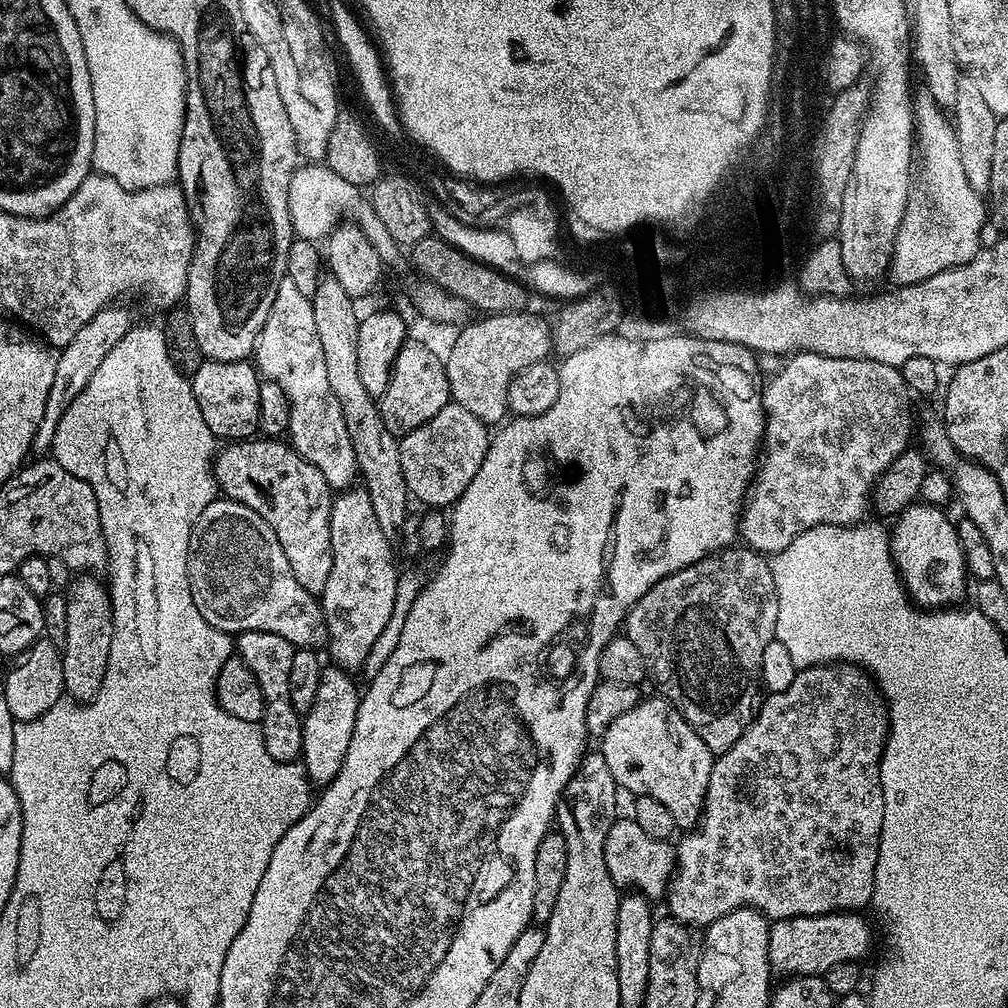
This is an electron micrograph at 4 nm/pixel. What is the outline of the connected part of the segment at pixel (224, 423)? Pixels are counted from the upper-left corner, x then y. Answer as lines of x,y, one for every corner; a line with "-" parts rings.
205,359
198,370
191,373
190,383
198,410
202,410
202,418
206,418
206,426
210,426
213,437
221,441
224,439
224,442
239,442
257,435
260,428
258,402
262,380
251,363

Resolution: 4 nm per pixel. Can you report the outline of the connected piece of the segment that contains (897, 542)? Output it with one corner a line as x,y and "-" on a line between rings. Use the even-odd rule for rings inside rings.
923,502
904,509
895,517
893,524
896,525
891,525
890,528
892,561
896,563
900,581
908,591
912,603
925,610
943,610
959,605
963,596
965,599
970,577
964,567
956,524
948,521
948,516
942,509

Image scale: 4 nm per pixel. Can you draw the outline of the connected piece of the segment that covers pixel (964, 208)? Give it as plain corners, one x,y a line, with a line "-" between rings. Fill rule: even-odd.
921,88
914,96
914,132
918,137
918,180
924,183
924,200
928,204
909,207
900,223
887,270
896,286
917,284
942,270
962,266
975,258
982,247
980,231
984,228
986,204
980,201
981,195
972,189
970,182
966,182
962,158
958,155
956,125
940,113
943,111
932,89

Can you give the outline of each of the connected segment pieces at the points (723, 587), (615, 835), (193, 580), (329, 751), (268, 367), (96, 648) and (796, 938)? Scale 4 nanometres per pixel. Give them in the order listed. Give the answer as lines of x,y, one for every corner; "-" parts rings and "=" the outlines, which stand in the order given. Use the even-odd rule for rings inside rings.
733,546
724,549
723,552
714,552
711,556
703,556
698,562
662,578
638,602
628,611
626,621
626,635
634,646
638,646
638,651
642,653
642,658
648,667
648,676
657,684
659,695
669,700
675,708
682,714
682,718
688,725
696,731
698,738
709,748
712,753
719,754
728,752
742,738
742,734
753,722
761,703
762,685
760,682
760,671
762,670
762,650
770,646
770,642
776,639
776,623
778,622
778,594
774,586
774,574
771,563
761,553
747,546
=
620,816
611,824
603,846
607,869
611,880
619,888
636,886
641,895
650,902
660,901
667,895
667,889
676,867
675,847
667,840
650,838
630,816
=
217,498
202,510
188,543
188,581
198,614
218,630
278,634
296,648
319,649
328,639
319,599
298,586
278,534
250,506
=
325,666
322,678
318,682
318,698
314,698
314,706
303,713
302,750
300,756
304,772
313,785
327,786
342,770
342,762
346,762
346,750
350,750
350,742
354,738
354,726
360,709
361,689
356,689
353,677
343,668
=
285,279
278,286
274,302
270,306
270,314
266,318
266,322
260,331
260,337
256,339
256,347
254,349
254,364
258,369
259,375
265,381
272,381
279,384
284,389
284,393
288,398
288,427
287,435
290,437
290,443
293,448
299,452
302,458
306,458
315,468
322,474
322,478
326,478
328,487
333,490
343,490
353,487
358,480
358,469
356,467
356,455
354,454
354,446
350,442
350,434
346,430
346,422
342,418
342,410
338,406
338,398
334,398
334,390
330,390
330,382
326,378
326,358
322,358
322,342
318,342
318,326
314,326
314,310
312,309
312,301
309,296
302,294
298,290
298,286
294,286
294,282
=
92,574
77,575
63,595
66,598
66,642
62,646
64,691
73,701
87,702
100,692
110,658
112,597
105,581
103,584
=
832,912
829,916
791,916
789,920
775,921
768,930
768,962
773,973
785,972
785,977
823,976
830,966
838,966
838,962
854,960
863,961
868,952
868,943
872,936
868,933
868,924
860,914
852,912

